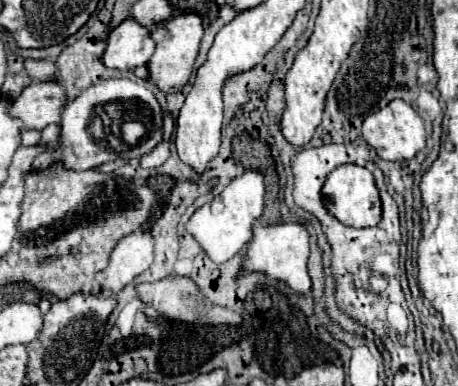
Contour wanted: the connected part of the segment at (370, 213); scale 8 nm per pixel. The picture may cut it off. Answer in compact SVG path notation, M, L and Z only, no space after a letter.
M344 164L344 166L336 168L324 184L324 200L326 200L326 196L328 196L328 210L346 226L354 226L354 228L376 226L382 218L380 192L378 192L374 176L368 168L360 168L356 164Z

